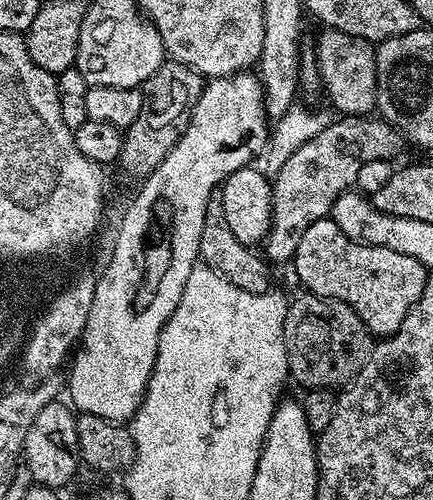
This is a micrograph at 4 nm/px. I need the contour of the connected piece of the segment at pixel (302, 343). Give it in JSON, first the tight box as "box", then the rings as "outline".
{"box":[284,291,372,390],"outline":[[[309,291],[299,292],[299,297],[289,302],[286,306],[286,318],[284,319],[284,339],[286,340],[286,354],[288,355],[288,367],[290,377],[298,385],[303,385],[303,390],[328,389],[337,390],[345,387],[354,380],[354,376],[364,367],[364,363],[370,358],[372,348],[372,335],[368,327],[356,315],[348,303],[338,301],[335,297],[319,295]]]}

